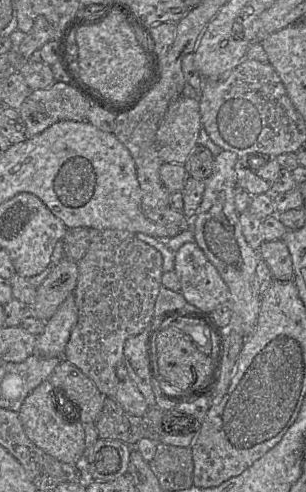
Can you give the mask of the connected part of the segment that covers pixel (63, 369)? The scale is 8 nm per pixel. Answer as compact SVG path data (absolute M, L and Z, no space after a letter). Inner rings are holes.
M62 359L49 380L59 409L70 415L74 414L82 424L96 423L105 396L86 374L71 362Z

